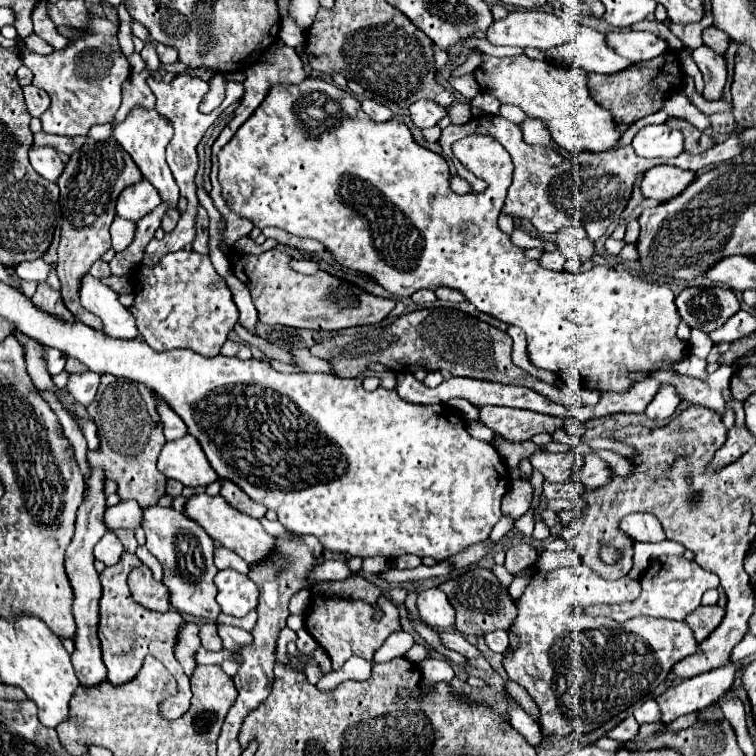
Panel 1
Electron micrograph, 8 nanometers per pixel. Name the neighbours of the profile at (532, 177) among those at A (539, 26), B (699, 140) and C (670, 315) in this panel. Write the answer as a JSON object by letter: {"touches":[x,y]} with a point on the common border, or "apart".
{"A":"apart","B":{"touches":[700,152]},"C":{"touches":[475,173]}}

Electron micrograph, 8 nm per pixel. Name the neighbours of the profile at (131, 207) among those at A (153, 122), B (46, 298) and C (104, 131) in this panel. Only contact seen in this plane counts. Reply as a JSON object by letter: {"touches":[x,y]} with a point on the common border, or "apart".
{"A":{"touches":[154,187]},"B":"apart","C":"apart"}

